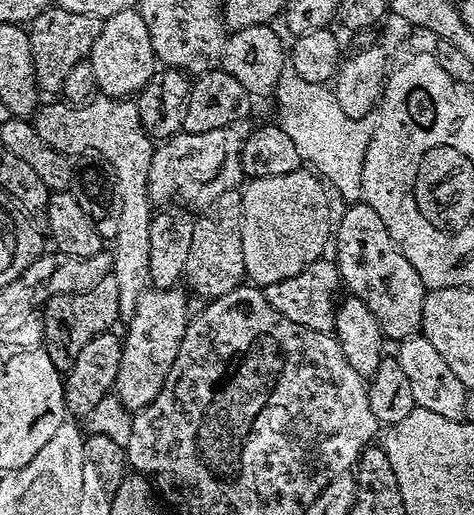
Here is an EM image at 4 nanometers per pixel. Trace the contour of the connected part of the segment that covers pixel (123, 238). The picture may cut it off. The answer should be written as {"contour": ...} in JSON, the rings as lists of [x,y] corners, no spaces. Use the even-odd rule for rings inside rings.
{"contour":[[[96,96],[82,104],[68,104],[63,100],[51,100],[48,102],[51,102],[48,104],[48,106],[43,104],[38,107],[37,113],[33,118],[33,125],[35,131],[37,132],[37,136],[41,136],[41,140],[45,140],[45,144],[49,144],[55,150],[63,151],[63,153],[68,156],[76,156],[75,154],[100,154],[100,156],[103,157],[100,159],[102,159],[106,165],[111,166],[113,168],[113,172],[117,172],[117,180],[121,180],[121,225],[117,227],[117,236],[113,240],[115,250],[113,249],[111,273],[115,275],[115,279],[117,280],[119,317],[123,320],[129,320],[137,312],[137,304],[141,300],[141,296],[151,286],[151,277],[149,276],[149,232],[153,217],[153,203],[151,201],[151,197],[149,196],[149,168],[151,167],[151,161],[153,160],[153,156],[156,152],[156,147],[153,145],[153,138],[148,134],[146,128],[142,126],[141,116],[139,115],[139,110],[136,103],[126,98],[104,98],[102,96]]]}

